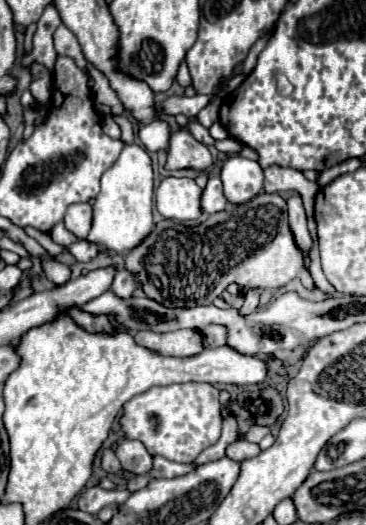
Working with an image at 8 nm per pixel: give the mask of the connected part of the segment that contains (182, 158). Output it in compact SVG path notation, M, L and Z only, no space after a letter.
M180 129L180 131L176 131L172 135L165 165L167 170L173 171L189 168L198 171L200 175L196 179L196 185L200 189L204 189L208 177L202 171L206 167L210 167L210 165L212 165L212 155L210 155L208 147L204 143L196 141L188 129Z

